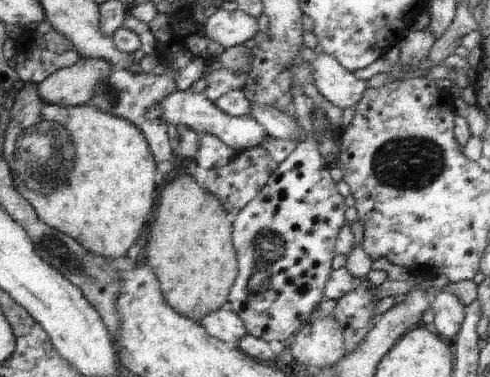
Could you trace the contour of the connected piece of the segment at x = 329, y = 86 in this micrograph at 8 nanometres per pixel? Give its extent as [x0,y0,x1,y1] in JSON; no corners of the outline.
[311,47,369,111]

